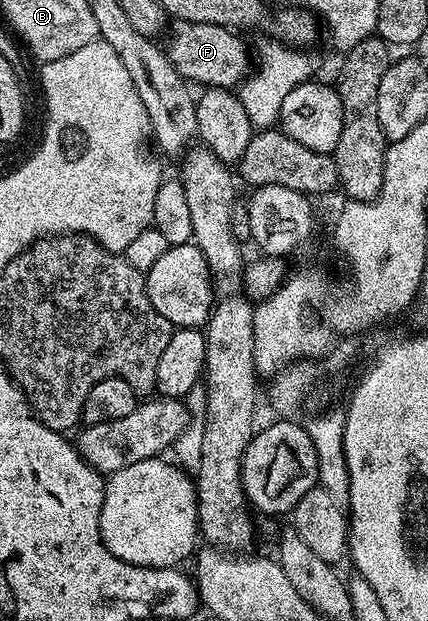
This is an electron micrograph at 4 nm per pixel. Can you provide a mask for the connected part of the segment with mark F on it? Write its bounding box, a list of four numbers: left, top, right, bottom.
[165,20,247,90]

